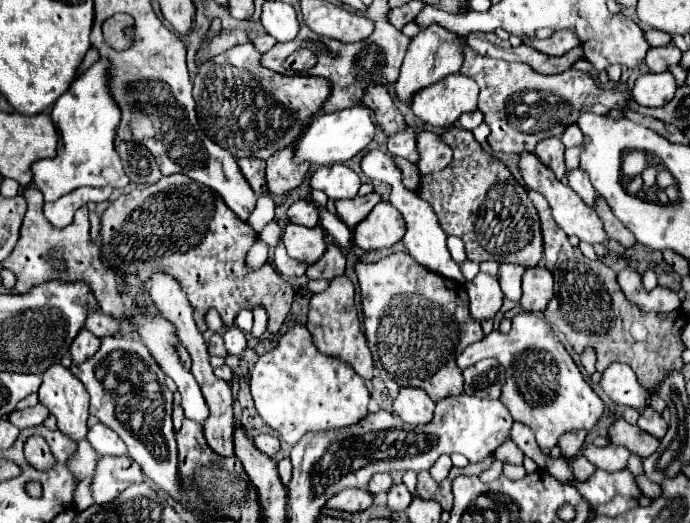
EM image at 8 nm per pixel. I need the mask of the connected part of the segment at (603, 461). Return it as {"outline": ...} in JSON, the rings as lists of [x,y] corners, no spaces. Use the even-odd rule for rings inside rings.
{"outline":[[[589,445],[585,449],[585,457],[597,467],[597,469],[603,469],[603,471],[621,471],[627,467],[627,459],[629,459],[629,449],[621,447],[621,445],[609,445],[609,447],[595,447],[595,445]]]}

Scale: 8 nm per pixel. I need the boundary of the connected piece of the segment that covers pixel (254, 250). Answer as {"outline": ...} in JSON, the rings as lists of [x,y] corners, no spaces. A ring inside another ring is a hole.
{"outline":[[[257,239],[255,245],[247,253],[247,265],[249,265],[249,269],[261,269],[265,265],[265,261],[267,261],[267,251],[269,251],[269,247],[263,241]]]}

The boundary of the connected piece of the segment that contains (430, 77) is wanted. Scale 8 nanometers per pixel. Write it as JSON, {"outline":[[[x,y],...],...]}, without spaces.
{"outline":[[[429,25],[425,31],[421,31],[409,43],[405,61],[401,65],[399,79],[395,81],[395,95],[401,103],[411,105],[411,99],[417,91],[445,79],[447,75],[457,73],[459,67],[461,67],[461,39],[459,39],[459,35],[445,31],[443,27],[437,27],[437,25]]]}

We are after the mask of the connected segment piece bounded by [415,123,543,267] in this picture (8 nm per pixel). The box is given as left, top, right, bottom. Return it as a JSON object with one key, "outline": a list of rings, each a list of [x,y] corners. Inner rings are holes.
{"outline":[[[459,123],[439,137],[453,149],[453,161],[445,169],[421,177],[415,193],[433,207],[443,231],[465,243],[469,261],[497,261],[521,267],[539,265],[543,259],[543,233],[539,213],[527,189],[513,179],[503,161],[485,151],[471,131]]]}

